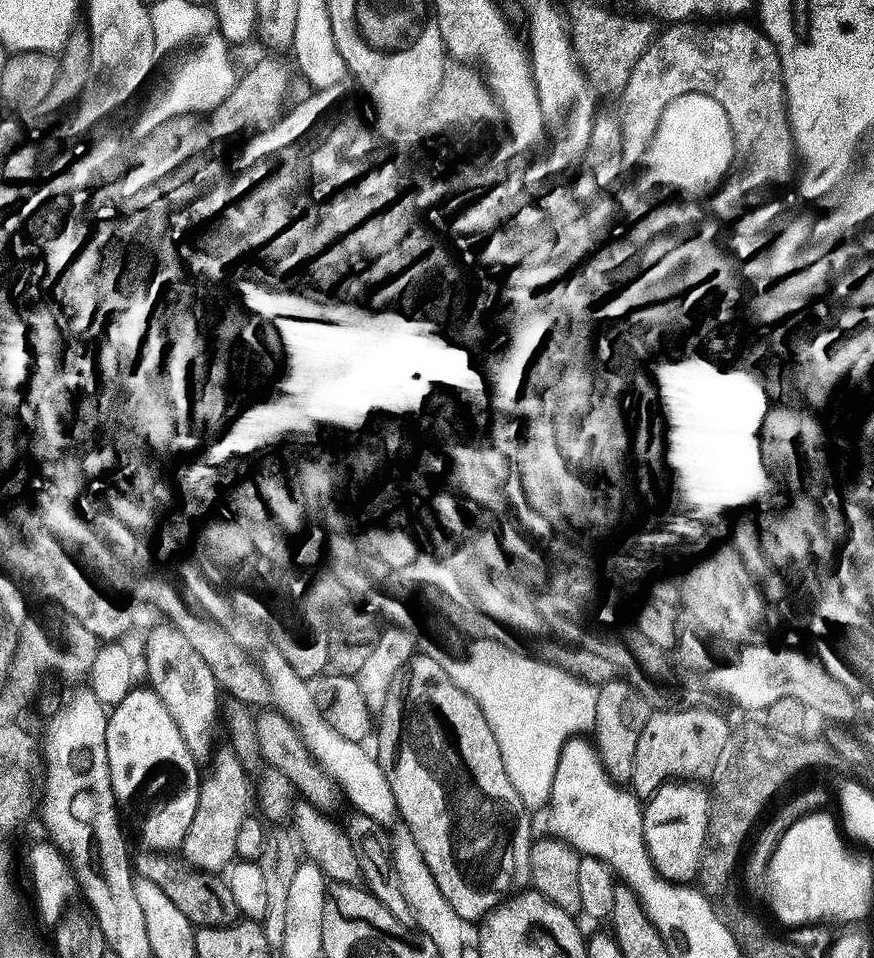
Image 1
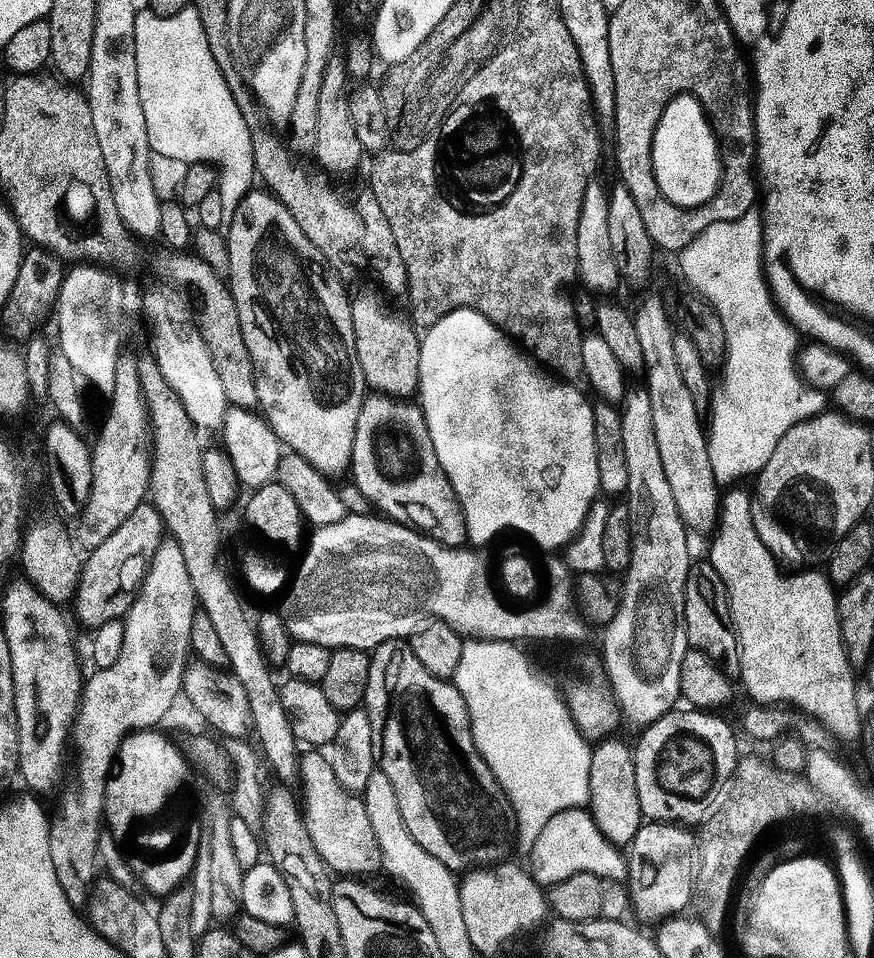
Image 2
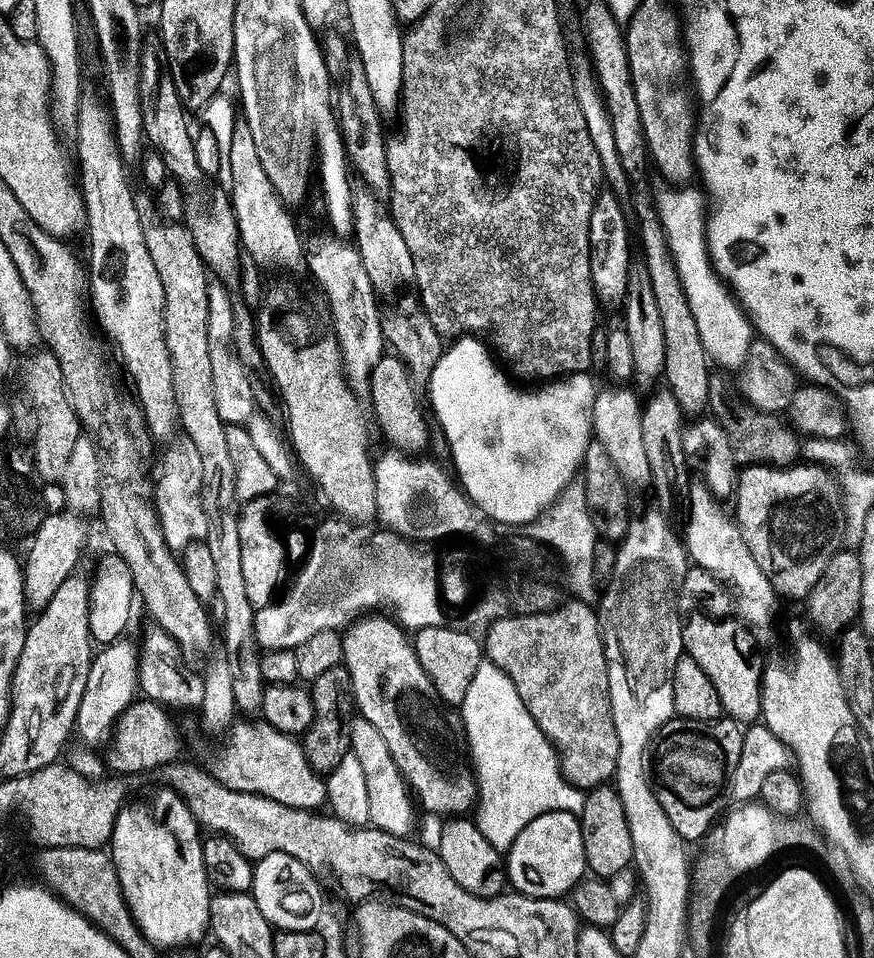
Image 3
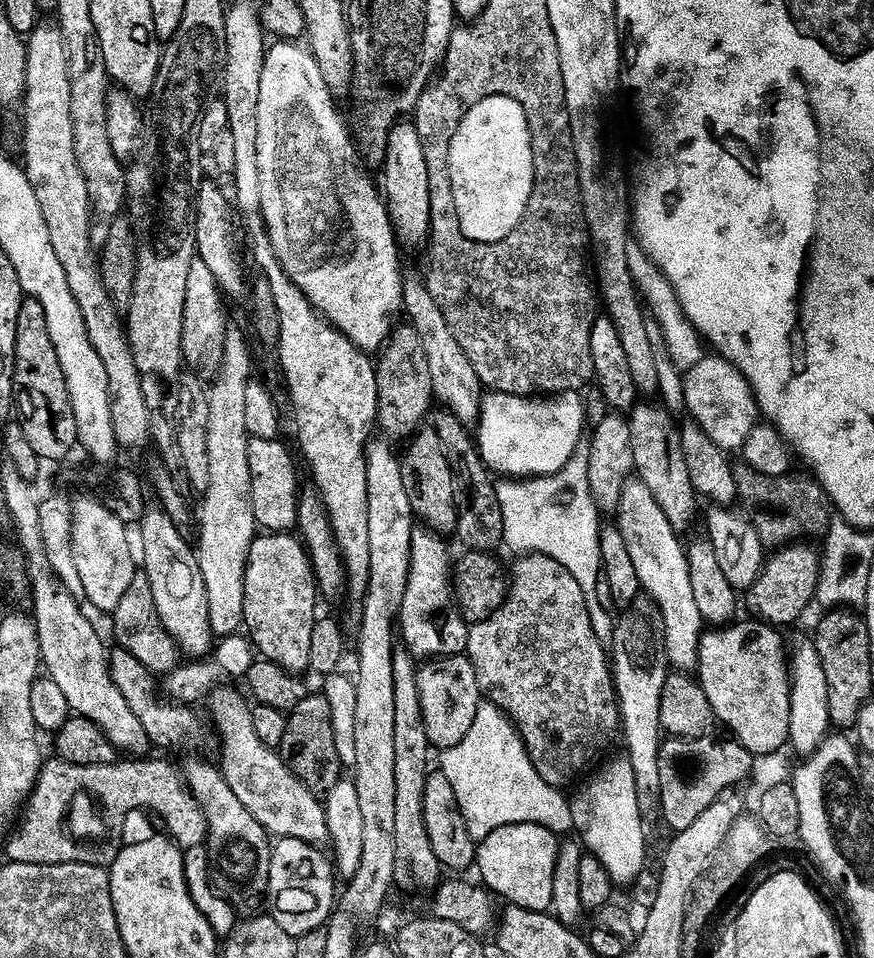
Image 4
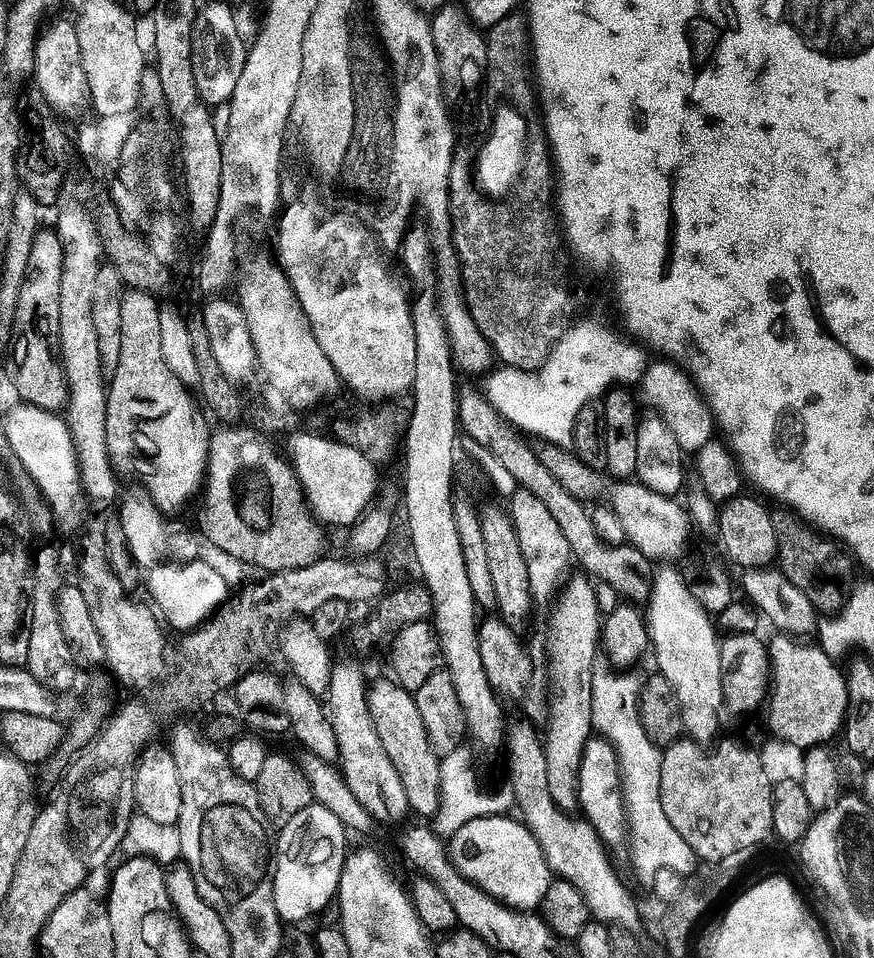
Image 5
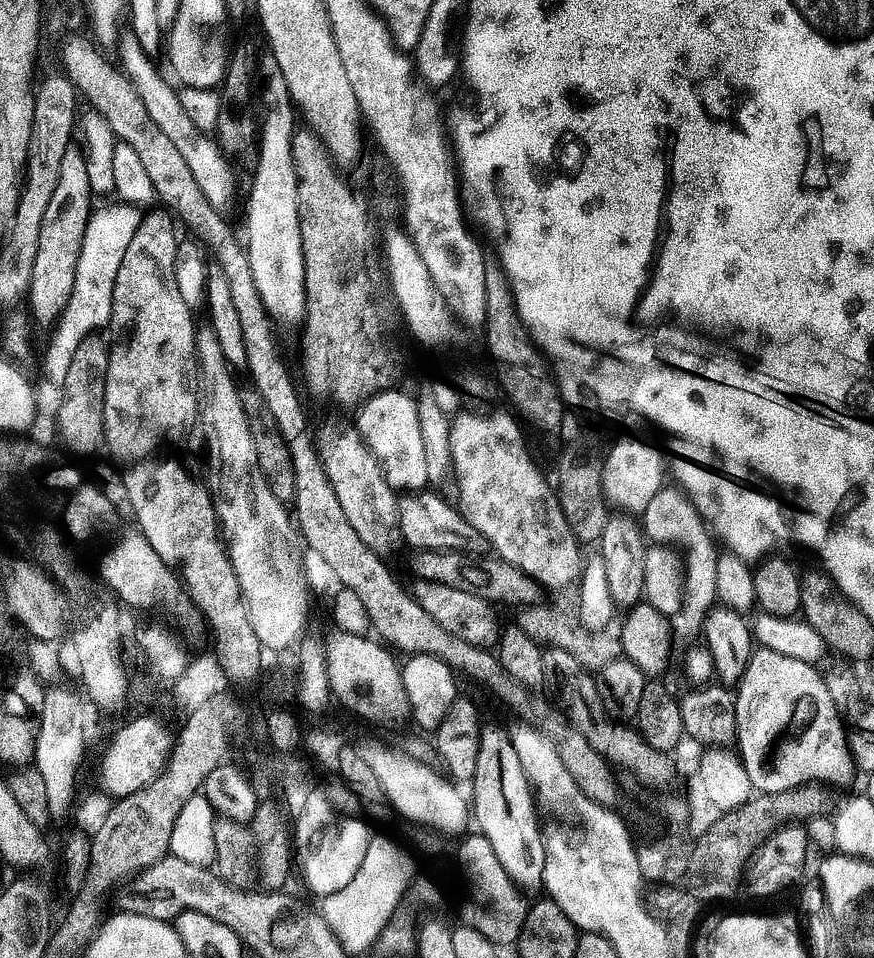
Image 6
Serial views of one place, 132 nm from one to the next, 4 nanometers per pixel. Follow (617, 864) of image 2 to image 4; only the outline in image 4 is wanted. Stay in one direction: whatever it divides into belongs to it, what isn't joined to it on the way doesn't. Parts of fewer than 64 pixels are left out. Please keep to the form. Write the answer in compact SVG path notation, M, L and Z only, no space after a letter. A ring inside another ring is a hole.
M541 824L502 826L479 841L475 867L480 868L479 879L483 887L501 901L508 900L504 902L513 908L548 912L554 898L554 866L558 862L559 849L556 833Z

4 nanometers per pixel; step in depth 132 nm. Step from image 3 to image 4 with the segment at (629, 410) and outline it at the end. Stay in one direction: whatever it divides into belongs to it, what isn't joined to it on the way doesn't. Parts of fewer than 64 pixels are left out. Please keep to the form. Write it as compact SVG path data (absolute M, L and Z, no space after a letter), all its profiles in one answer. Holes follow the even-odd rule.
M641 487L640 492L632 491L625 490L622 494L620 507L614 516L615 523L622 538L626 538L630 558L634 558L634 570L638 570L641 589L647 595L649 592L660 607L667 661L677 671L695 671L700 638L706 625L694 600L685 545L680 545L681 537L670 526L670 518L662 514L662 506L658 506L654 494L650 494L646 487Z

